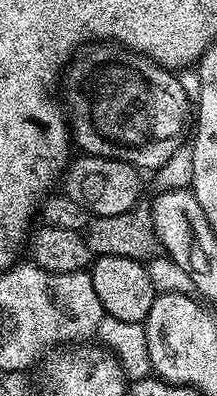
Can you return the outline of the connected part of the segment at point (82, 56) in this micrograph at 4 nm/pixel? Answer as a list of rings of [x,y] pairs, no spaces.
[[[94,42],[88,46],[81,47],[69,59],[63,71],[63,86],[65,82],[65,98],[63,97],[63,106],[67,111],[67,121],[71,127],[71,138],[82,155],[94,154],[96,158],[118,158],[124,162],[130,162],[142,172],[156,172],[161,166],[165,165],[167,160],[171,159],[175,150],[187,142],[187,135],[191,130],[191,101],[183,87],[180,84],[178,75],[174,71],[158,66],[152,62],[150,58],[146,58],[144,54],[136,54],[133,50],[129,50],[126,46],[119,46],[112,42]]]

